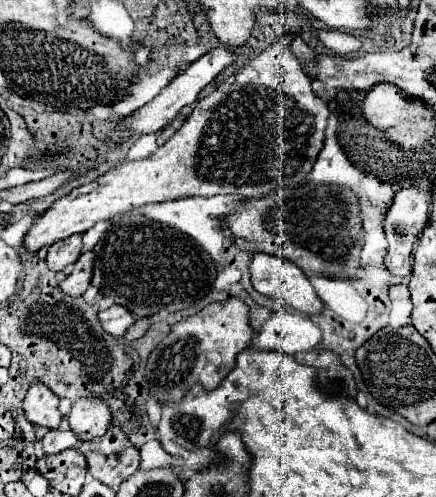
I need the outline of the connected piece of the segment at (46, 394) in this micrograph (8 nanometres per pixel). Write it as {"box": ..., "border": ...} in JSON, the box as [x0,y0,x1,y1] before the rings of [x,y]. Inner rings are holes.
{"box":[24,381,60,429],"border":[[[32,381],[26,397],[24,397],[24,413],[28,417],[30,423],[42,425],[42,427],[50,427],[56,429],[60,425],[60,411],[58,411],[58,395],[54,395],[54,391],[50,391],[42,381]]]}

